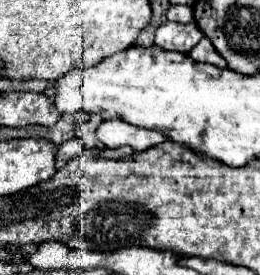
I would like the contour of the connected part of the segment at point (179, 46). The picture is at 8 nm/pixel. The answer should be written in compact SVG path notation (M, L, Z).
M165 22L155 32L155 46L167 52L189 52L201 38L203 38L203 32L195 22L191 24Z

